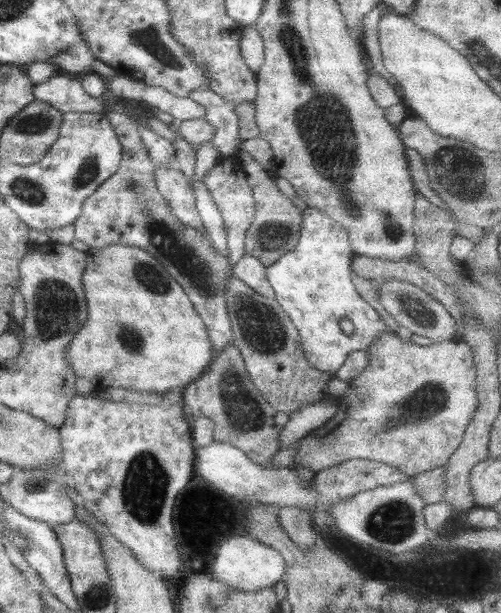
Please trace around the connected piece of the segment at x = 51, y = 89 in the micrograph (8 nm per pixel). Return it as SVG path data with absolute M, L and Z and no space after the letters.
M57 73L46 82L33 86L36 100L46 102L63 113L103 113L104 98L90 96L81 85L80 77Z

